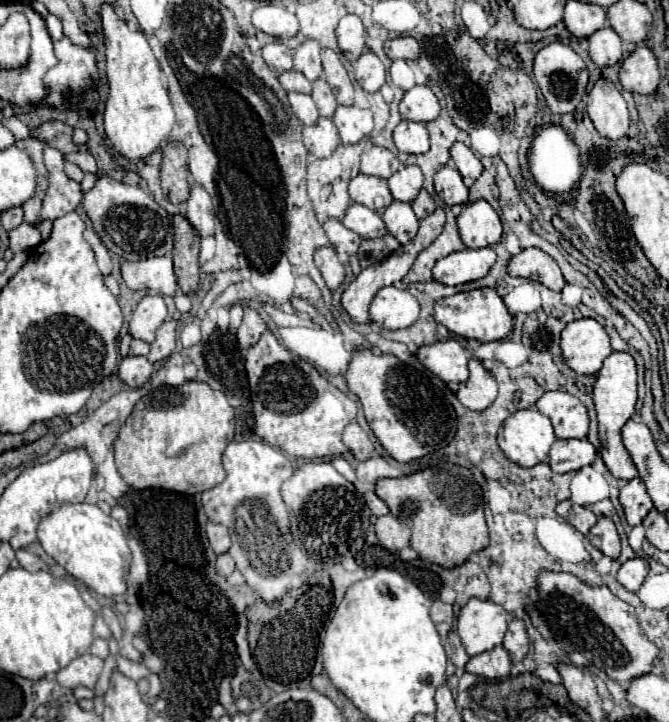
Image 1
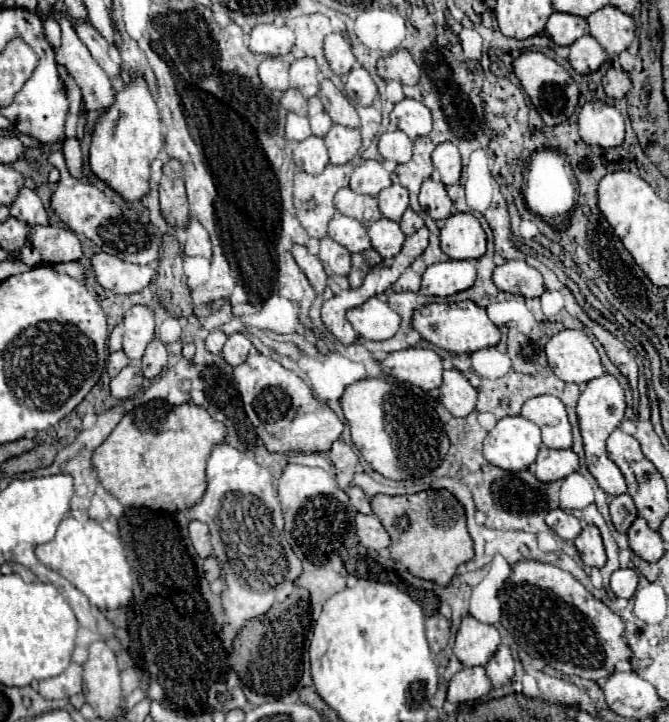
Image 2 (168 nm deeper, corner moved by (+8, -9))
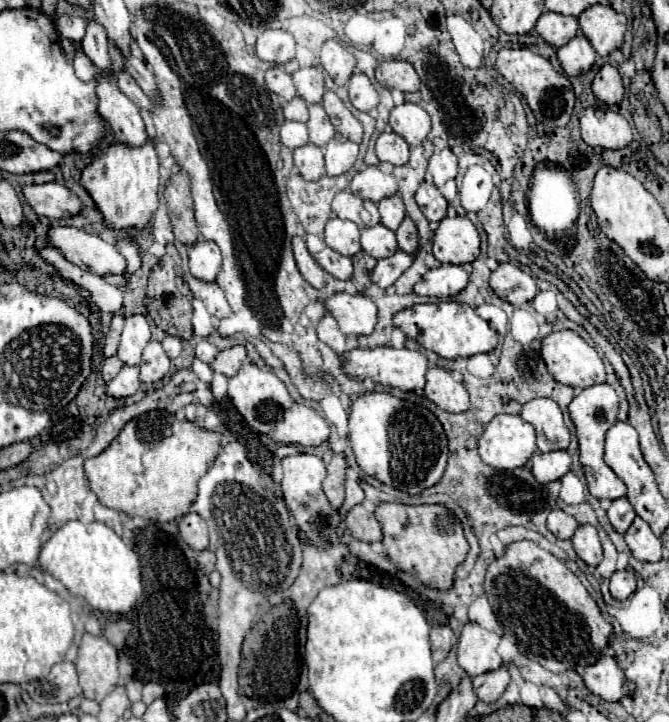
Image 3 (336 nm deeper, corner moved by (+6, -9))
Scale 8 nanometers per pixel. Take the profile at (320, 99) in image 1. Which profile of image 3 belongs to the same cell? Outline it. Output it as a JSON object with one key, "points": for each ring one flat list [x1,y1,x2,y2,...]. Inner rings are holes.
{"points":[[311,104,309,106,307,130,309,130,309,142,319,146,319,148,323,148,335,136,335,128,327,120,327,114,325,114,321,104]]}

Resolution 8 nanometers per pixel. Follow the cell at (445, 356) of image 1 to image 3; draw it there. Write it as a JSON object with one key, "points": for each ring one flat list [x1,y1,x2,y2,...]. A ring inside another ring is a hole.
{"points":[[381,346,381,348,371,348,371,350,353,348,353,350,343,354,343,372,351,380,363,382,363,380,371,378,375,384,401,388,401,390,411,390,411,392,417,392,417,390,423,388,427,368,429,368,429,362,419,350,407,350,407,348,397,350,397,348]]}

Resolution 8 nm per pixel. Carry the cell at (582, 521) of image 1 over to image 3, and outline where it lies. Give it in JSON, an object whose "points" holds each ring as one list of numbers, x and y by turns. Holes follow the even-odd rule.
{"points":[[553,510,551,514,549,514,549,518,547,518,547,528,559,538,559,540,569,540,571,536,573,536,573,532,577,530,577,520,571,516,571,514,567,514,567,512,563,512,563,510]]}

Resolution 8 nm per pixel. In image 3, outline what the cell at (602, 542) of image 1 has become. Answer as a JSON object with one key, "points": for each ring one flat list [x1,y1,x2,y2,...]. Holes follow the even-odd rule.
{"points":[[583,524,575,530,573,538,573,548,577,552,577,556,587,564,587,566,597,566,603,560,603,548,597,536,597,528,593,528,591,524]]}

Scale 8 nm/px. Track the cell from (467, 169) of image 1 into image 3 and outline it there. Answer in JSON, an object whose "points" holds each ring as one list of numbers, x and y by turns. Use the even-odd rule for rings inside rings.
{"points":[[449,148,441,150,439,154,433,154,431,160,429,160,427,172,433,176,435,186,441,188,447,180,457,176,457,158,455,158,455,154]]}

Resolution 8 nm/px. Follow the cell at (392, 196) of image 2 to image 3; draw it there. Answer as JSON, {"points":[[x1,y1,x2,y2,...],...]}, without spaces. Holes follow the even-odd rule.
{"points":[[395,194,395,196,383,198,377,208,379,208,379,214,381,214,381,224,385,224,391,230,397,230,401,220,405,218,405,206,403,206,401,196]]}

